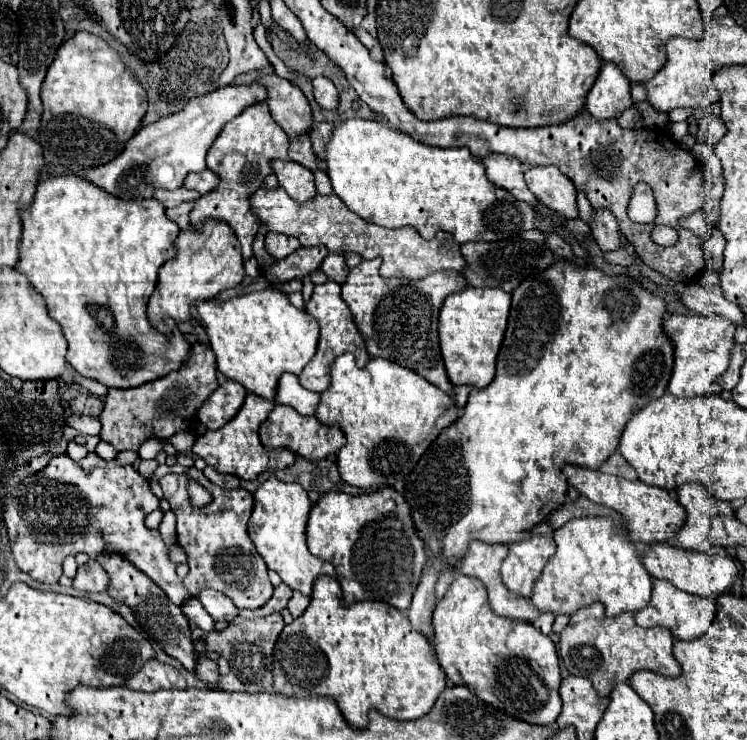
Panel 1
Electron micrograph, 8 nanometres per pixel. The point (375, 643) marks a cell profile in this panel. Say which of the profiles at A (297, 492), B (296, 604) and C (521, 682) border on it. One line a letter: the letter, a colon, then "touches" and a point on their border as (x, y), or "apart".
A: touches (317, 578)
B: touches (305, 609)
C: touches (439, 662)

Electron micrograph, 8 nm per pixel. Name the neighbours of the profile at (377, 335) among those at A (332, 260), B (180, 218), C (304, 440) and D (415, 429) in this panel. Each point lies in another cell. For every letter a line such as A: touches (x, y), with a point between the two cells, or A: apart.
A: touches (346, 277)
B: apart
C: apart
D: touches (415, 373)

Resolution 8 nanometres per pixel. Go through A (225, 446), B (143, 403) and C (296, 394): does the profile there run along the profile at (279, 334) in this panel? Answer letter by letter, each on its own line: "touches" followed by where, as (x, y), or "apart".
A: touches (260, 396)
B: touches (214, 356)
C: touches (279, 380)

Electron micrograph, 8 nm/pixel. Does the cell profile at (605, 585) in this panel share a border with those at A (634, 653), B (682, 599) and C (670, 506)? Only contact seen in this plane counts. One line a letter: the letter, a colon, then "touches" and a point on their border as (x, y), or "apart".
A: touches (604, 610)
B: touches (649, 598)
C: touches (628, 536)

